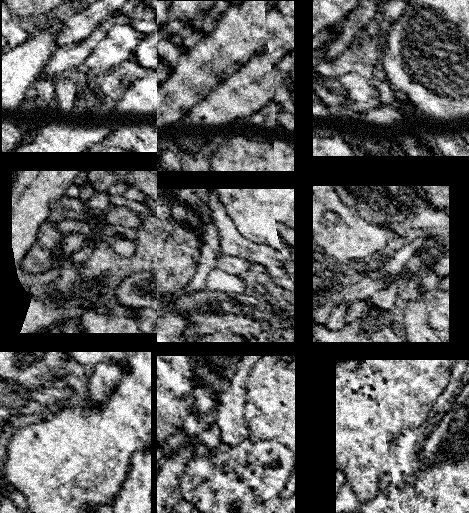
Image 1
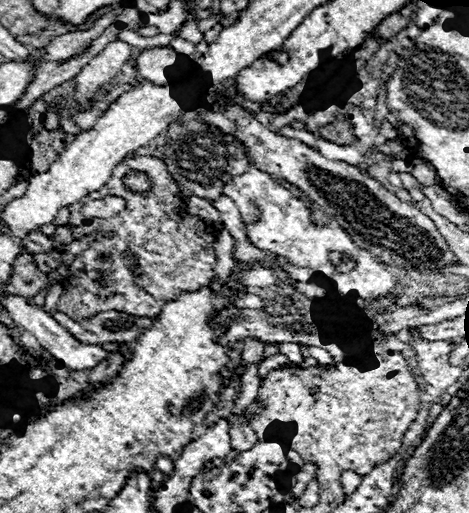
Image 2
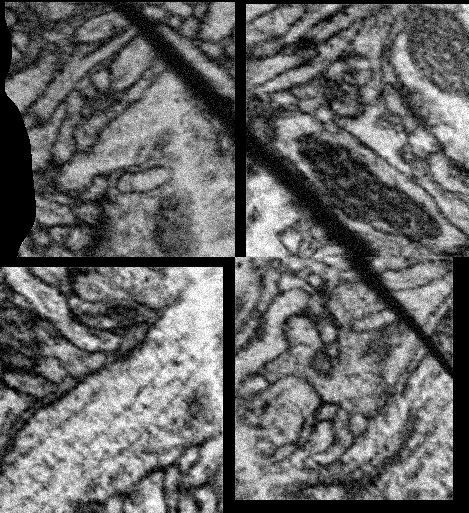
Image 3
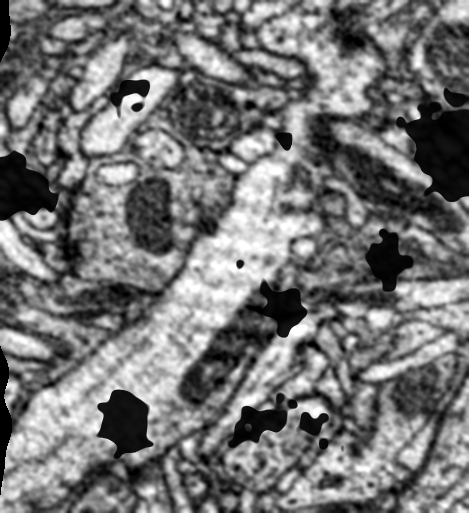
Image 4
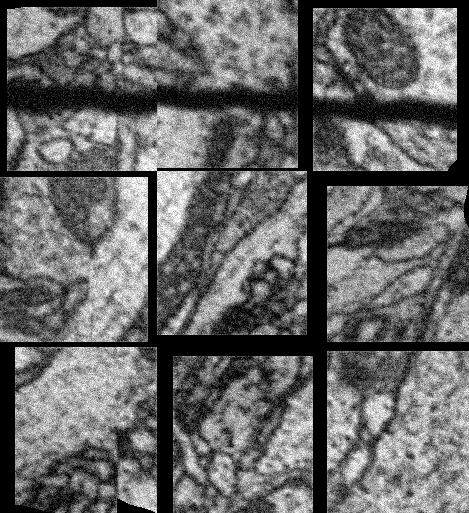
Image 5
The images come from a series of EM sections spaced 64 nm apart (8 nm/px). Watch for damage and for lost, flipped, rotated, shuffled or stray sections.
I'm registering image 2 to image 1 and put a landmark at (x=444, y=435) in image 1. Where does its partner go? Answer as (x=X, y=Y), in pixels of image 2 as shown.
(x=413, y=470)

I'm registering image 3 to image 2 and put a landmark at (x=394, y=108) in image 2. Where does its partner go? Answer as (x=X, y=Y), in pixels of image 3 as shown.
(x=395, y=68)

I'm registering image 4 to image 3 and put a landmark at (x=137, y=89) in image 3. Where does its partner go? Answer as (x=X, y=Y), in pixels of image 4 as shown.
(x=109, y=87)

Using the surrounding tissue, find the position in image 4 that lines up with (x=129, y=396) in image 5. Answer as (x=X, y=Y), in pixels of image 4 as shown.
(x=161, y=433)

